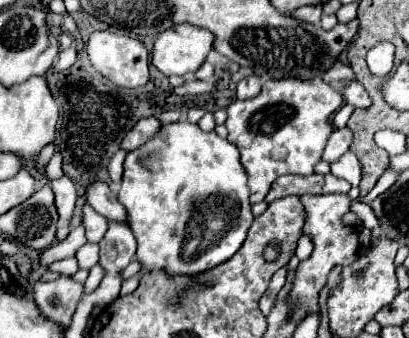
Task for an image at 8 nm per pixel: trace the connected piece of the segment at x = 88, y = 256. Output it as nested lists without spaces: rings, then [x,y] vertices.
[[[84,244],[78,252],[76,252],[76,260],[80,264],[80,268],[92,268],[98,262],[98,244]]]

